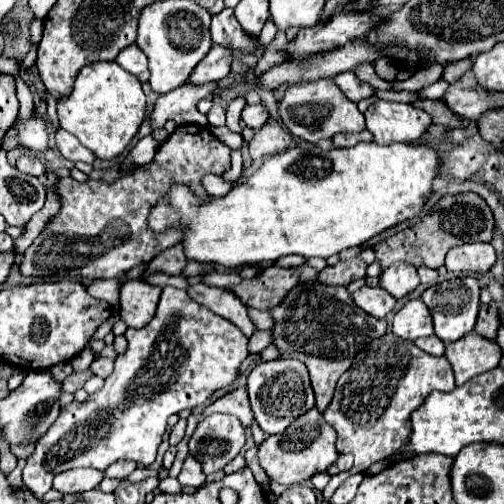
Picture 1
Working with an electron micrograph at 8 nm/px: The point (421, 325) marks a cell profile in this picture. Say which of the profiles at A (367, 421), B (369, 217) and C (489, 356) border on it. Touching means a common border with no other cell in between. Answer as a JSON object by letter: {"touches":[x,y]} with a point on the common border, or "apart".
{"A":{"touches":[403,338]},"B":"apart","C":"apart"}

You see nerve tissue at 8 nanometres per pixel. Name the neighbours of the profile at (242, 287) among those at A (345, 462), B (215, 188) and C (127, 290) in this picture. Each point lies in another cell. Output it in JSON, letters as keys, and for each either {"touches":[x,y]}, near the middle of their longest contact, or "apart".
{"A":"apart","B":"apart","C":"apart"}

